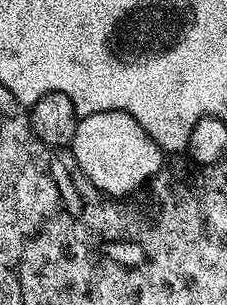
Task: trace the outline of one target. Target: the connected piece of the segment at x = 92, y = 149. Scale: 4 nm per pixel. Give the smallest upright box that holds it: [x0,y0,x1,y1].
[70,111,166,199]

